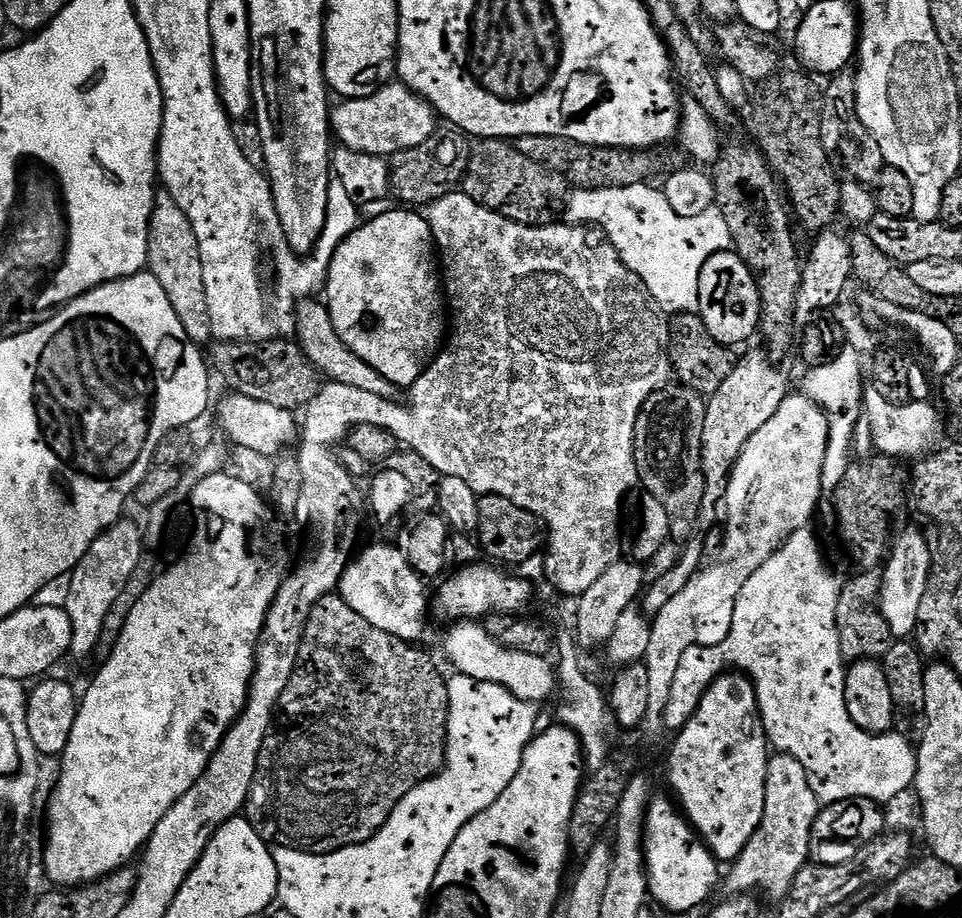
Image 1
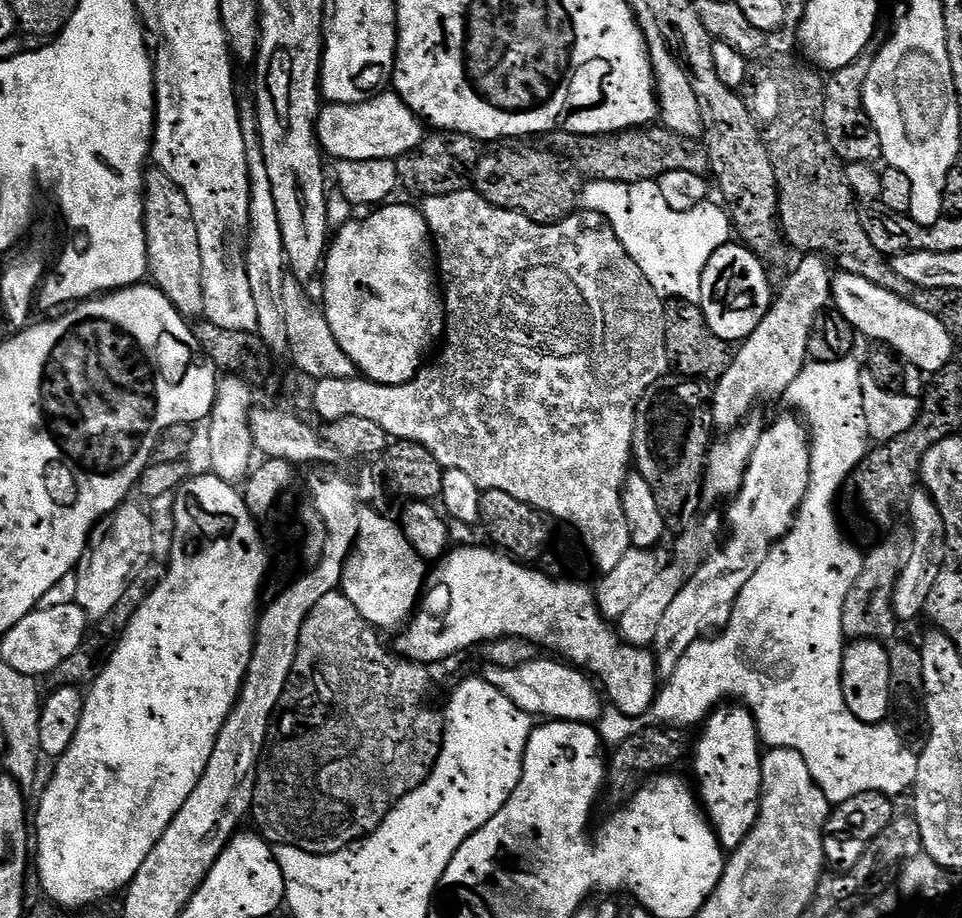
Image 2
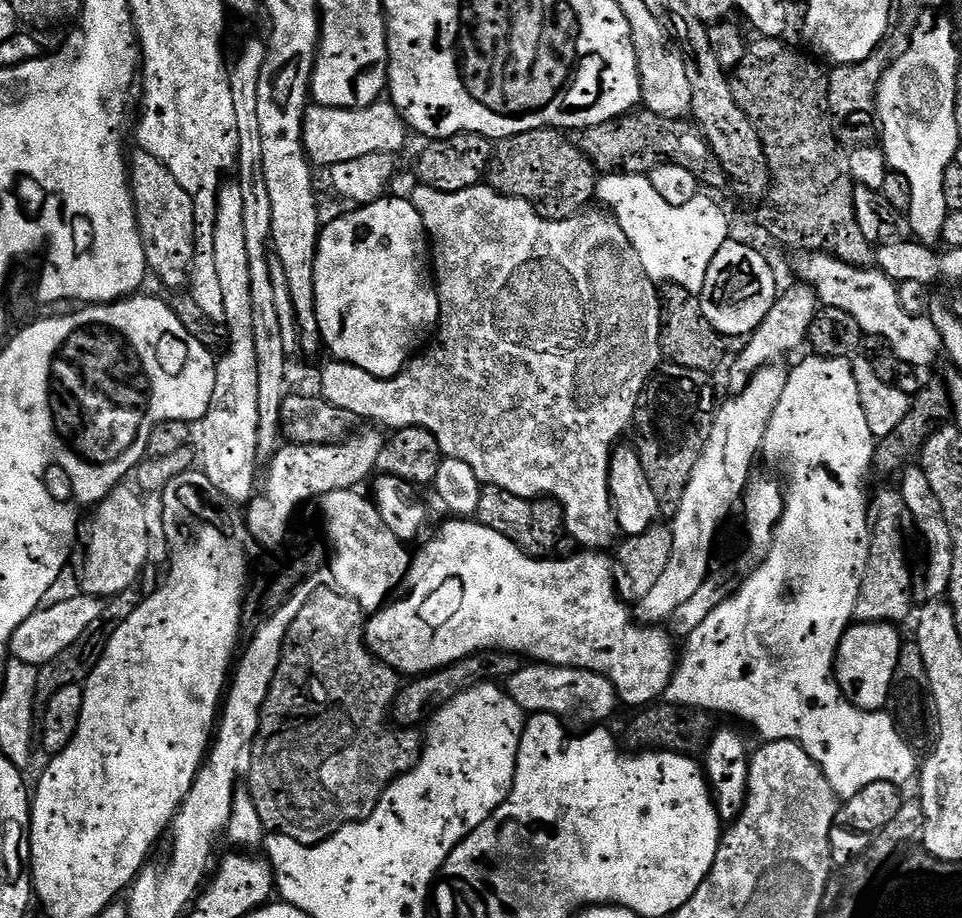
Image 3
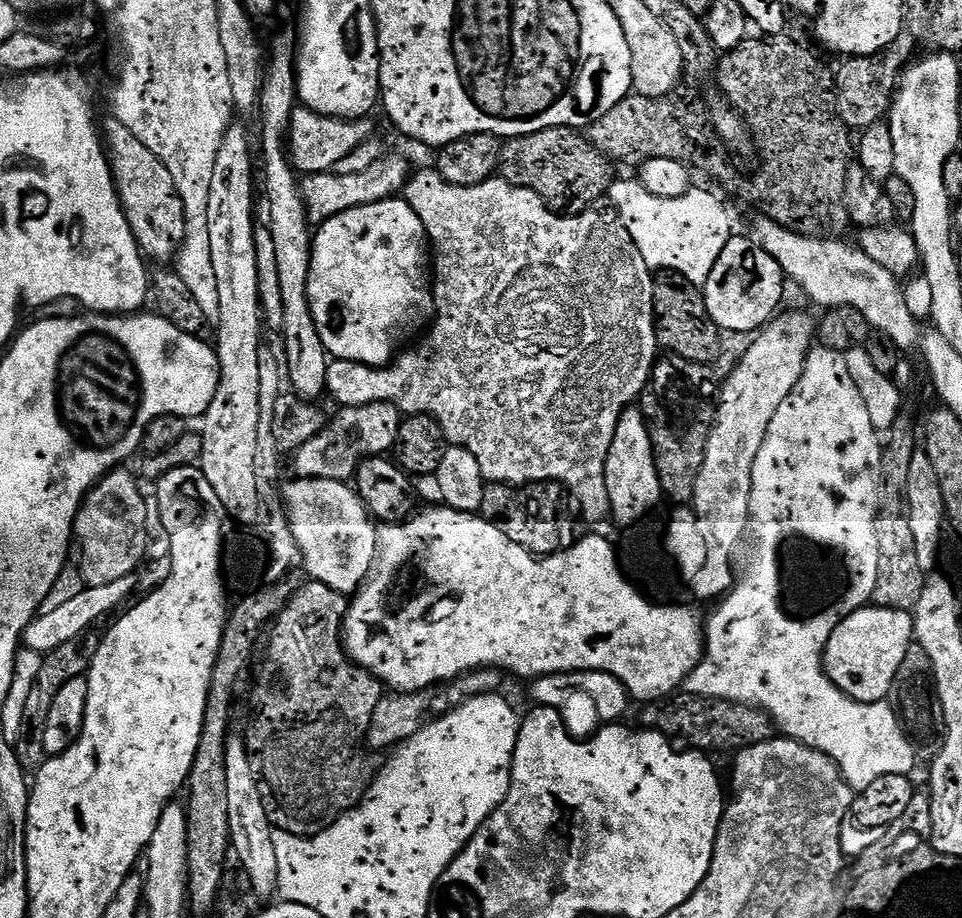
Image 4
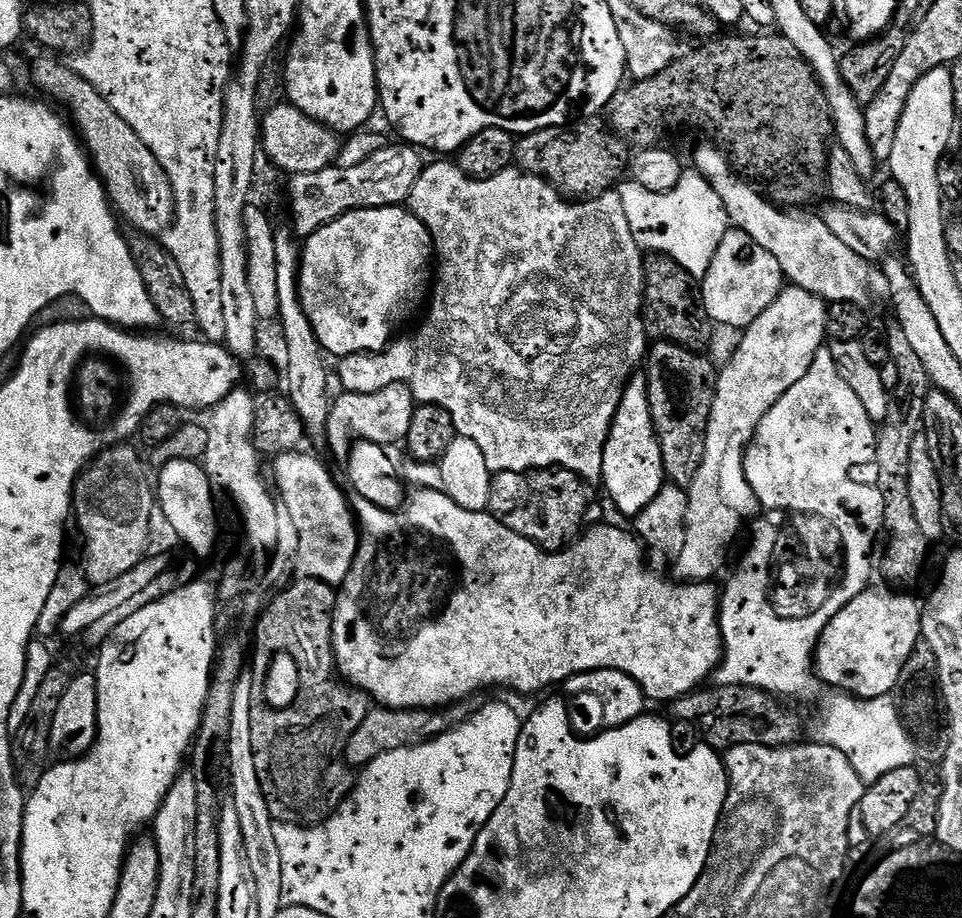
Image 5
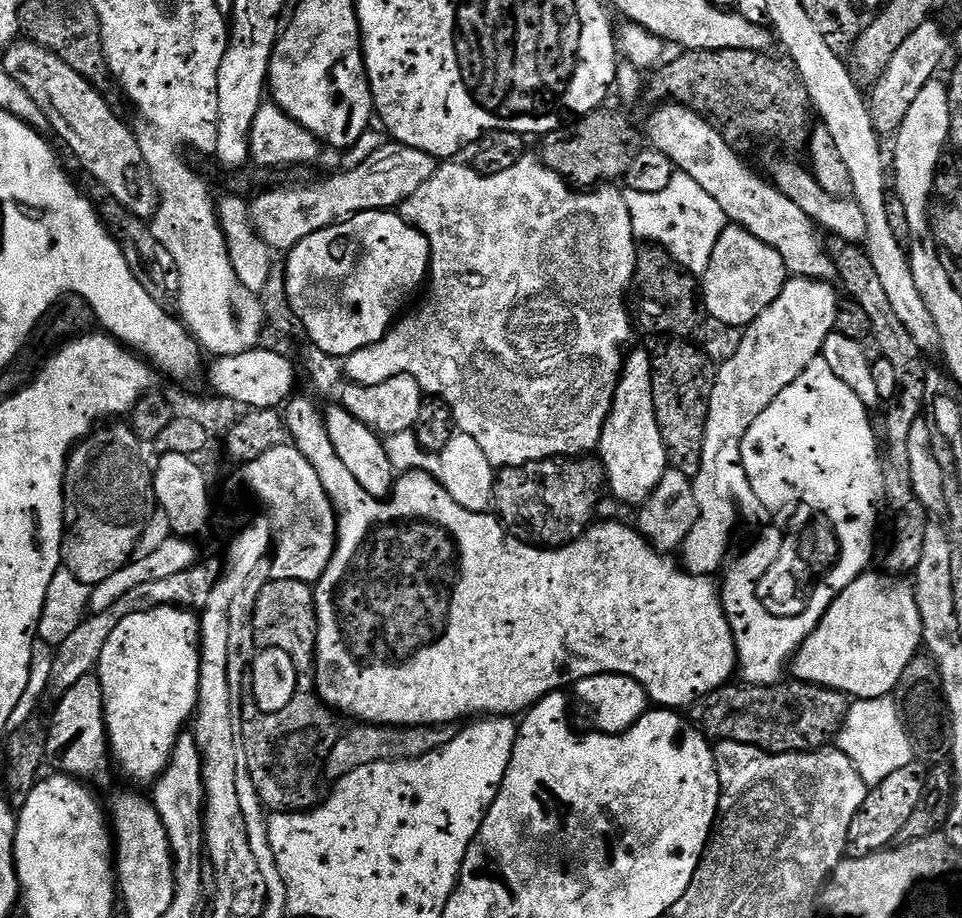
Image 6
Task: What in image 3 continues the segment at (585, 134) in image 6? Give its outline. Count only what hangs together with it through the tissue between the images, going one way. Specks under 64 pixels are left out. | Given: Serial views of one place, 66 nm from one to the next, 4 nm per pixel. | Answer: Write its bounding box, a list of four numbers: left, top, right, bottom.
[488,128,598,220]

